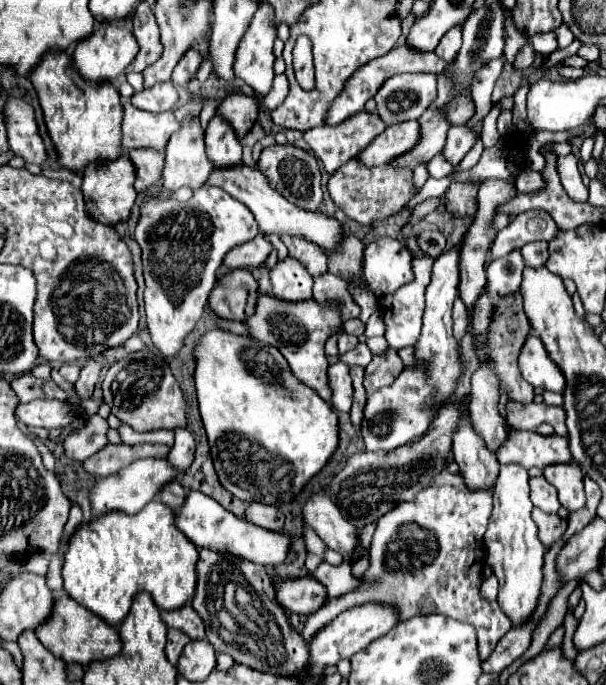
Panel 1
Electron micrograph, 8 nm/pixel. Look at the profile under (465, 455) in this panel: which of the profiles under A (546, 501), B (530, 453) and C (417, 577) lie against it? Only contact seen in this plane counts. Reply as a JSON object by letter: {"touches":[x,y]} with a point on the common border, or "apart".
{"A":"apart","B":{"touches":[496,459]},"C":{"touches":[472,488]}}

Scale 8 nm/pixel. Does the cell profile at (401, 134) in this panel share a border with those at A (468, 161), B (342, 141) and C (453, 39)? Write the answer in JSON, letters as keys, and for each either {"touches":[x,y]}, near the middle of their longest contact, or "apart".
{"A":"apart","B":{"touches":[371,141]},"C":"apart"}

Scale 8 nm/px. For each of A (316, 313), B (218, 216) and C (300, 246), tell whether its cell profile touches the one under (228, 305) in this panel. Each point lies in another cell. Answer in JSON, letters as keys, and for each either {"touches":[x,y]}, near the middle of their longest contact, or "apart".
{"A":{"touches":[254,307]},"B":{"touches":[212,288]},"C":"apart"}

